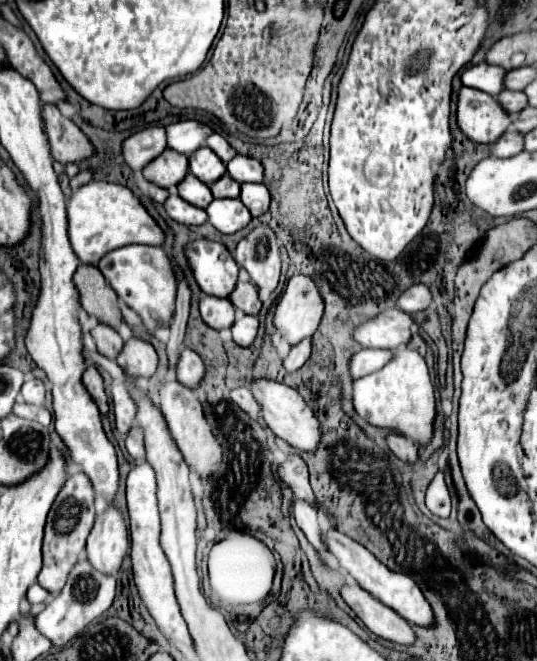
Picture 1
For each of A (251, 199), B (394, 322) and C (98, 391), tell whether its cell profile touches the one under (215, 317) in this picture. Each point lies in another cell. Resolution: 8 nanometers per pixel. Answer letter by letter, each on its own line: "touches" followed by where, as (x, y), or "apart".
A: apart
B: apart
C: apart

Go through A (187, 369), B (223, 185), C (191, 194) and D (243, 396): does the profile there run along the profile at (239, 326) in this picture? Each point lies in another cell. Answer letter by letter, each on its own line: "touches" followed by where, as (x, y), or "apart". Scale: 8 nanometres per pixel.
A: apart
B: apart
C: apart
D: apart

